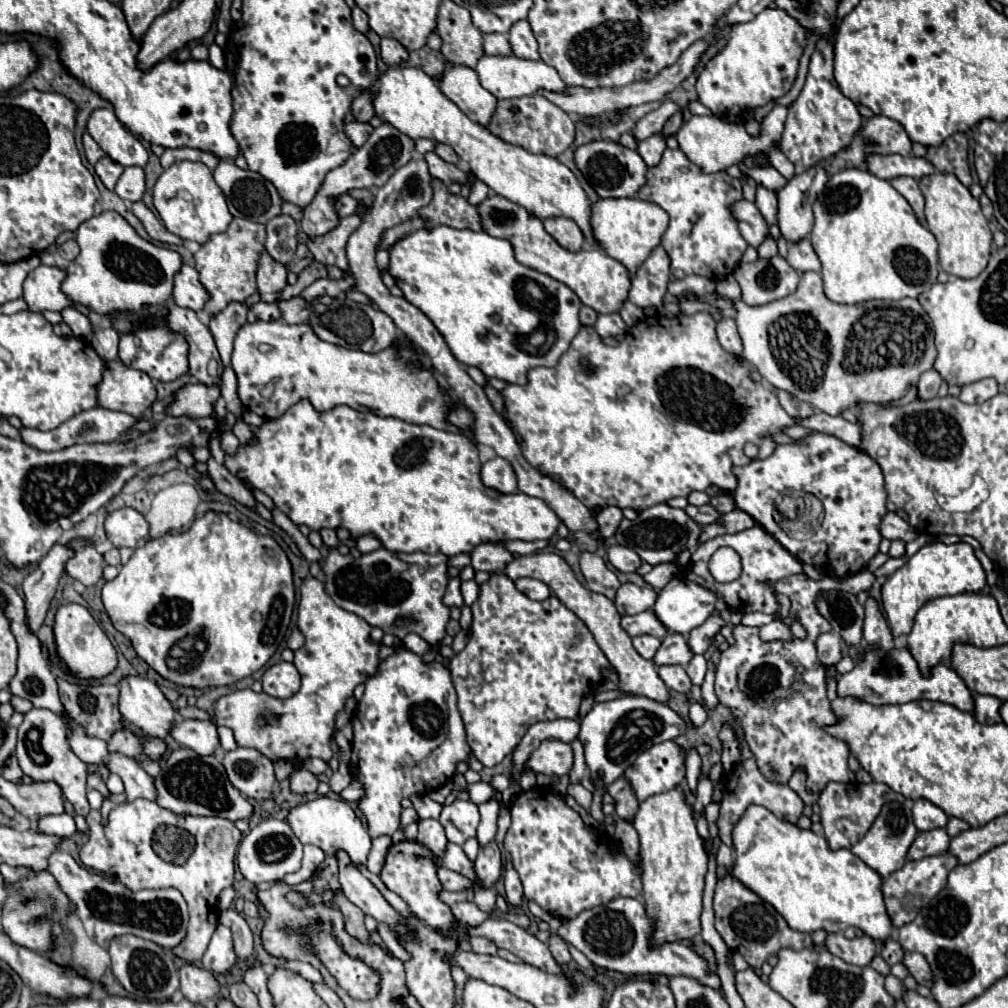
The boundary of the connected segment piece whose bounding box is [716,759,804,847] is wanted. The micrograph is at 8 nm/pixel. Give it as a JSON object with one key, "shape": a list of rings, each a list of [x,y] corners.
{"shape":[[[746,759],[742,763],[738,763],[730,777],[728,777],[728,783],[726,783],[726,791],[724,791],[724,797],[722,797],[722,805],[720,805],[720,817],[716,821],[716,827],[718,827],[718,837],[722,843],[730,845],[732,847],[732,841],[730,841],[730,831],[732,831],[732,825],[740,819],[740,815],[744,813],[744,809],[748,805],[762,805],[766,809],[770,809],[776,817],[784,819],[784,821],[790,821],[790,823],[796,823],[798,817],[802,815],[802,809],[804,809],[804,801],[788,787],[788,785],[776,785],[772,781],[768,781],[760,769],[756,767],[756,761],[754,759]]]}

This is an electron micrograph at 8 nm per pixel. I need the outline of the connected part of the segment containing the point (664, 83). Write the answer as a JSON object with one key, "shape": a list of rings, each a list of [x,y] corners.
{"shape":[[[696,41],[694,45],[690,45],[690,47],[678,57],[678,61],[676,61],[674,65],[670,65],[668,69],[662,69],[656,77],[652,77],[652,79],[648,79],[648,81],[634,81],[634,83],[630,83],[630,85],[616,87],[616,89],[576,89],[576,87],[568,87],[568,93],[544,93],[544,89],[540,89],[540,93],[536,93],[536,95],[546,97],[548,101],[552,101],[552,103],[558,105],[560,109],[564,109],[568,115],[578,115],[578,117],[580,117],[580,115],[606,115],[606,113],[616,111],[616,109],[634,107],[634,105],[642,105],[642,103],[648,103],[648,101],[658,101],[658,99],[662,99],[666,93],[670,93],[672,89],[676,89],[676,87],[694,71],[694,67],[696,67],[700,55],[706,51],[706,47],[708,47],[706,41]]]}

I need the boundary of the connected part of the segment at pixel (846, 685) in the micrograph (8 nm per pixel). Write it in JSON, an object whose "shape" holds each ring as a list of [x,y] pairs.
{"shape":[[[866,647],[866,655],[862,661],[856,663],[856,667],[840,675],[838,679],[838,695],[840,697],[854,697],[864,703],[872,705],[886,705],[886,703],[910,703],[910,701],[940,701],[948,703],[960,711],[972,713],[972,691],[964,685],[964,679],[950,669],[948,665],[936,665],[932,669],[930,677],[922,677],[918,671],[918,663],[910,655],[908,649],[892,649],[892,651],[882,651],[882,649],[870,649]]]}

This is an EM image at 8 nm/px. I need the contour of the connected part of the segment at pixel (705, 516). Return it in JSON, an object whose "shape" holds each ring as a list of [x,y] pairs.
{"shape":[[[688,505],[684,509],[694,521],[698,521],[700,525],[712,525],[712,523],[720,523],[722,519],[722,513],[718,509],[714,509],[712,505],[702,505],[702,507],[694,507],[694,505]]]}

